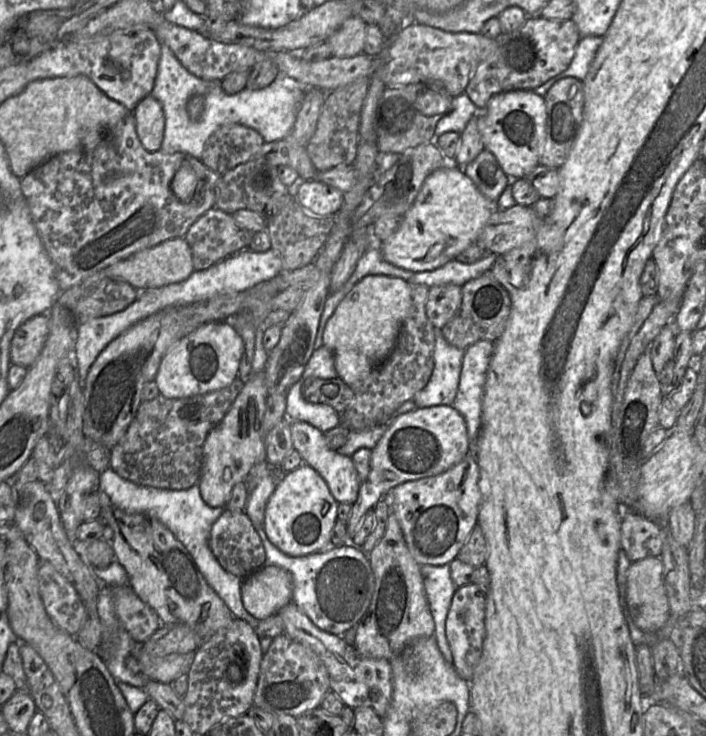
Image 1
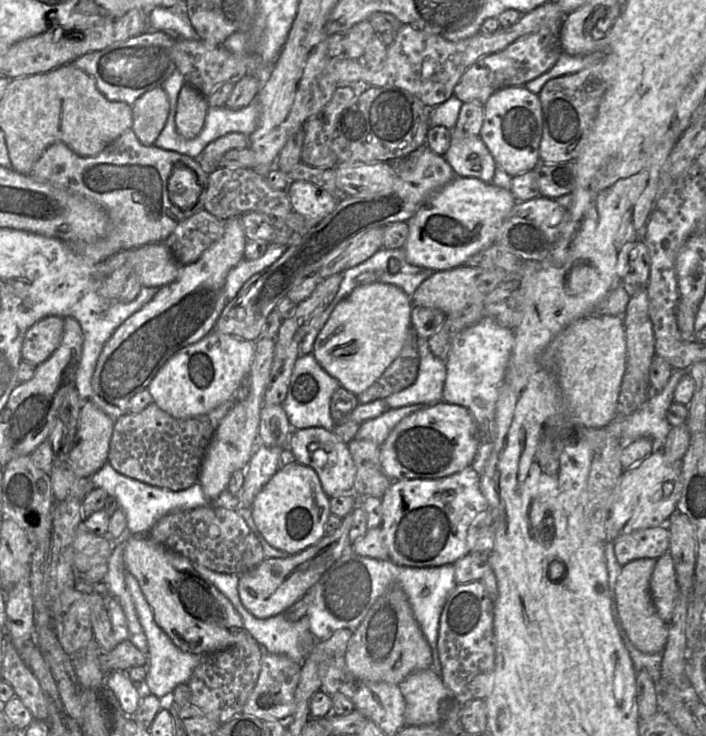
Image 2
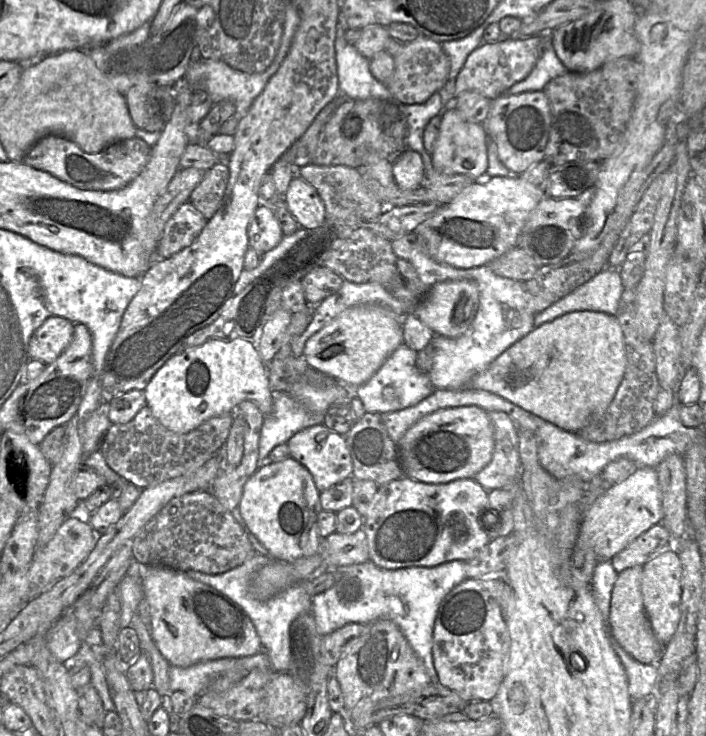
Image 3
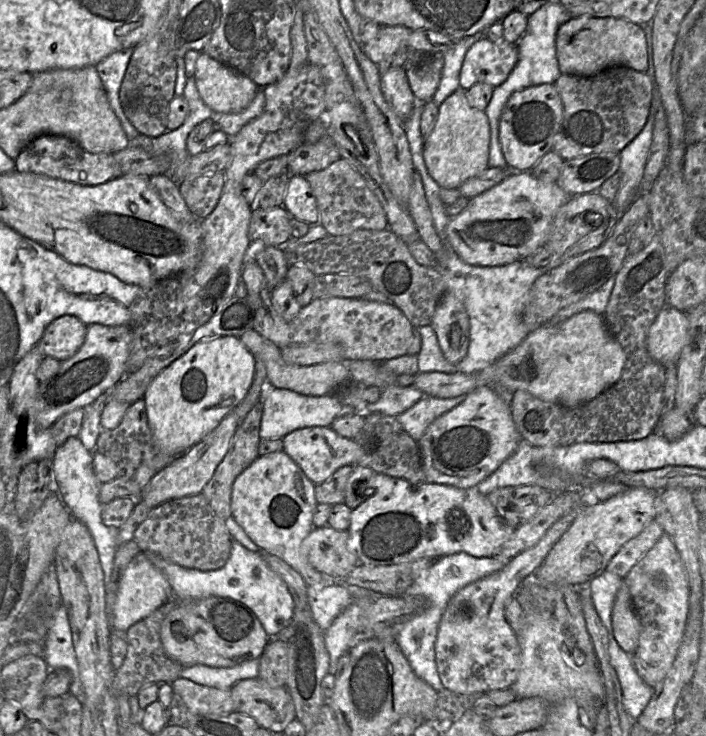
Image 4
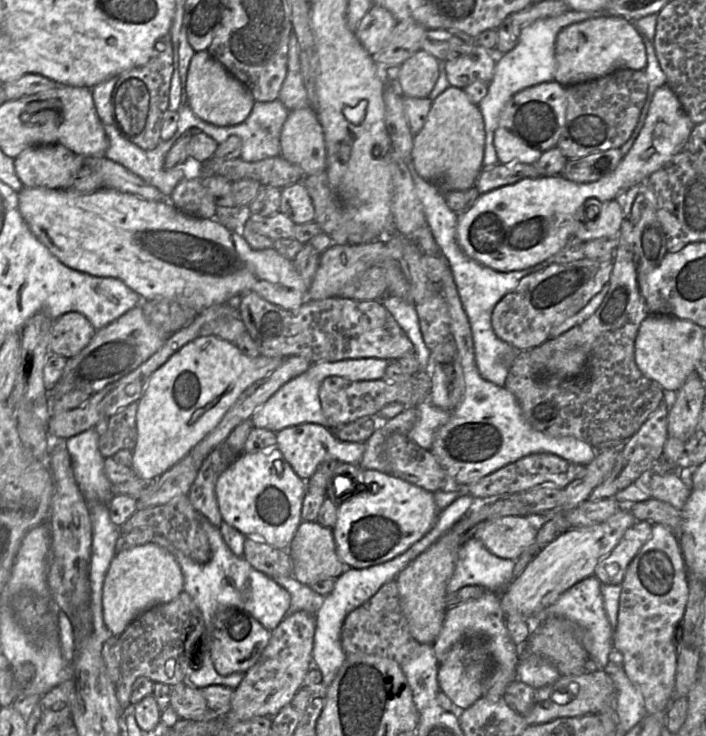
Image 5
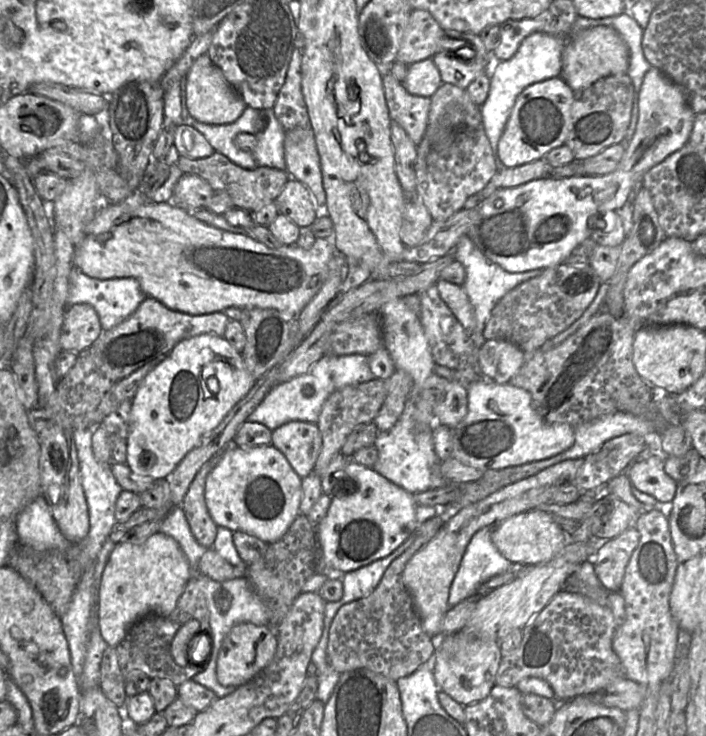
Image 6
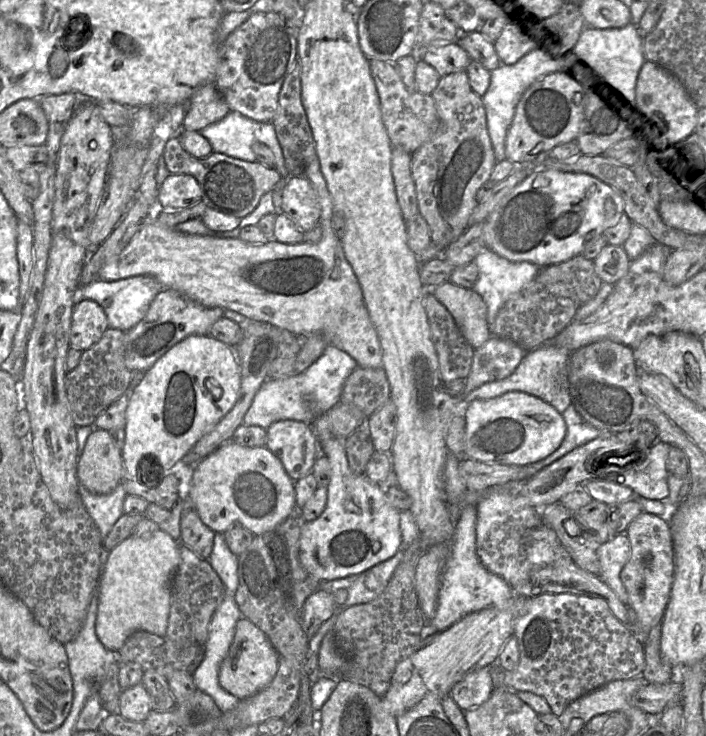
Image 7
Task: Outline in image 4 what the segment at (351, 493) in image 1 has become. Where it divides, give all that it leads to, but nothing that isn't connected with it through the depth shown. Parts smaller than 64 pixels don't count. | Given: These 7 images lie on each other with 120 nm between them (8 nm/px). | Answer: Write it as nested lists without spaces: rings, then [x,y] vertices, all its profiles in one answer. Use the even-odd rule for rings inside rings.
[[[312,426],[297,429],[282,440],[283,451],[299,465],[314,485],[322,484],[343,466],[357,464],[358,446],[355,441],[338,435],[330,427]]]

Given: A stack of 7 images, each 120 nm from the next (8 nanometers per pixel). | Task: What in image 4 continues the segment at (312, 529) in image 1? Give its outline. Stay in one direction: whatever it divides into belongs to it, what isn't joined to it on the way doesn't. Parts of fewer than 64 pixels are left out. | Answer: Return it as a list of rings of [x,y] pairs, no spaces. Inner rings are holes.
[[[284,451],[259,456],[234,481],[231,516],[263,551],[275,555],[304,579],[307,586],[323,586],[327,578],[302,553],[302,542],[314,527],[313,513],[318,504],[314,485]]]

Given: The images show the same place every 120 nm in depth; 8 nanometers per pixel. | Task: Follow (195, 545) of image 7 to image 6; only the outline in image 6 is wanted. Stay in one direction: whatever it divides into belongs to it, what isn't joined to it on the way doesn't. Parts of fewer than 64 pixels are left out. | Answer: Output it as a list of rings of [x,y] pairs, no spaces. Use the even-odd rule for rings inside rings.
[[[233,443],[223,448],[201,467],[182,502],[182,508],[193,536],[200,545],[208,549],[213,548],[218,526],[210,516],[205,502],[206,479],[221,459],[223,452],[232,445]]]

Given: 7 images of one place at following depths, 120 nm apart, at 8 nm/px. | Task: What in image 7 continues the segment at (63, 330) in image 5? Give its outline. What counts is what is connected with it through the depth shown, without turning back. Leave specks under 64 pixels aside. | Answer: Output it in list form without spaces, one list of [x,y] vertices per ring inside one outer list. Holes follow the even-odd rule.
[[[80,299],[72,313],[70,347],[83,352],[95,345],[108,328],[102,307],[94,300]]]

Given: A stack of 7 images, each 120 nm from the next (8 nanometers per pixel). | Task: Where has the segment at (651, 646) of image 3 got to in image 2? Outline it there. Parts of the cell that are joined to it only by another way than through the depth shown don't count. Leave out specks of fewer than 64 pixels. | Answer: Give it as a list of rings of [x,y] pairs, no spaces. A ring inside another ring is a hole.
[[[642,558],[622,567],[614,590],[618,623],[633,646],[642,653],[661,653],[668,639],[668,624],[658,616],[650,595],[650,579],[657,559]]]

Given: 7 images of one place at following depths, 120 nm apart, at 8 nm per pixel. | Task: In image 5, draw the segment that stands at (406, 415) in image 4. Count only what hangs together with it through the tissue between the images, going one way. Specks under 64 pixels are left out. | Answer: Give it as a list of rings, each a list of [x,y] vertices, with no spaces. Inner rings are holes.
[[[430,401],[416,408],[418,419],[407,436],[424,450],[430,451],[437,430],[449,421],[452,412],[436,407]]]

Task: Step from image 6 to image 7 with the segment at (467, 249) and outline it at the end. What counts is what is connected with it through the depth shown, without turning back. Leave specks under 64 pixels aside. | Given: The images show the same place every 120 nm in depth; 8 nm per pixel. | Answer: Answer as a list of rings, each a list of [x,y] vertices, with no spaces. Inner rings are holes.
[[[489,248],[481,251],[473,263],[478,268],[479,278],[472,290],[478,293],[487,305],[487,321],[491,332],[500,308],[511,296],[529,285],[541,267],[529,262],[510,261]]]

